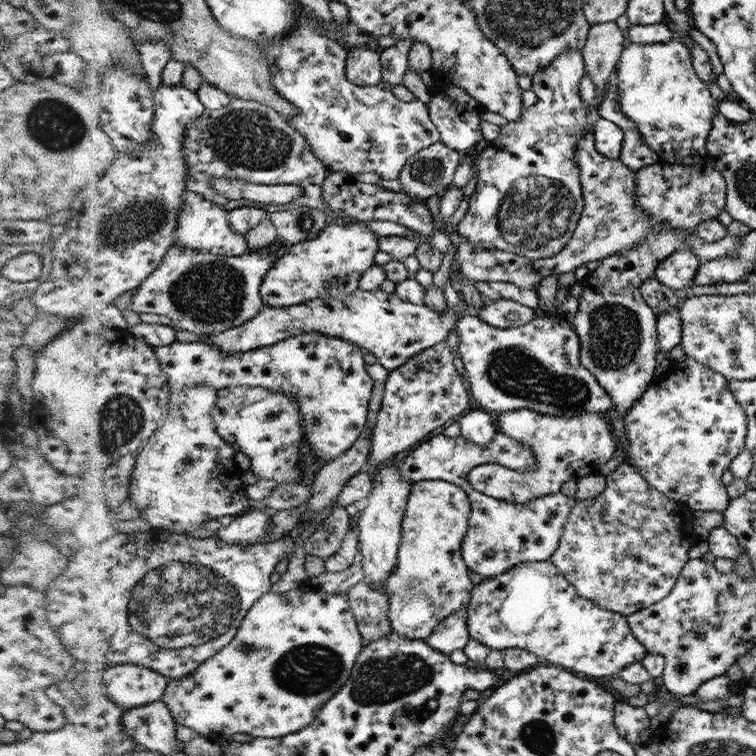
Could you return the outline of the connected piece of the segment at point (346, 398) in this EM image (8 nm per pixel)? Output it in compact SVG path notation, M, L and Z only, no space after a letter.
M309 332L237 355L227 355L208 338L198 342L178 341L170 346L158 346L155 351L168 373L171 387L176 391L197 386L211 386L219 391L249 386L280 390L294 397L301 404L305 416L303 425L308 445L322 468L342 457L360 438L366 426L374 380L366 374L362 350L354 342L321 332Z

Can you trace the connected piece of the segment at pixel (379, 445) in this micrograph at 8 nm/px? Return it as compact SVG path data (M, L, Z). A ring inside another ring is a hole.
M446 341L416 353L403 365L389 371L371 436L370 455L363 470L373 474L373 470L383 467L383 462L395 458L398 452L414 446L428 435L432 436L447 424L457 422L473 406L466 381L460 377Z

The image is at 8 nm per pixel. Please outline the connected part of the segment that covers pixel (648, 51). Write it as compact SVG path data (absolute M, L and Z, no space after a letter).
M672 38L658 44L639 44L627 42L616 65L619 97L623 113L632 119L638 127L642 140L659 156L660 162L677 165L699 165L709 161L710 151L706 144L714 126L714 118L719 116L716 108L718 100L710 96L708 86L692 68L691 47L680 39Z

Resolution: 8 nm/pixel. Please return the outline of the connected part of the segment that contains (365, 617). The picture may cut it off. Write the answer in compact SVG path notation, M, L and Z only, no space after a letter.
M364 580L351 586L346 594L350 599L356 627L366 642L380 640L392 632L388 615L390 595L373 590Z

